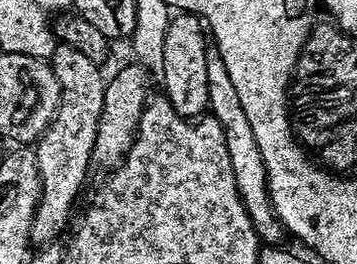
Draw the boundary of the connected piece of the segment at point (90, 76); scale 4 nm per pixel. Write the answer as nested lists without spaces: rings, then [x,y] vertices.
[[[56,43],[49,63],[61,90],[59,108],[56,109],[51,124],[34,145],[37,170],[41,178],[41,194],[31,227],[31,243],[35,246],[56,243],[60,239],[59,234],[71,220],[75,199],[87,180],[87,171],[92,171],[93,168],[93,142],[97,142],[97,126],[107,89],[105,76],[99,73],[102,72],[100,65],[91,63],[75,47]]]

